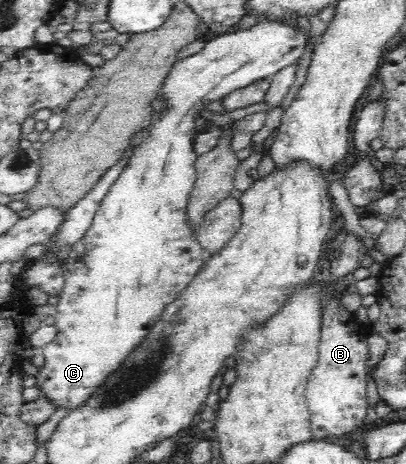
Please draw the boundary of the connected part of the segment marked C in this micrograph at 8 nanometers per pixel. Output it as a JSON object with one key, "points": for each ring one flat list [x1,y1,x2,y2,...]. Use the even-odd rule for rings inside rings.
{"points":[[273,19,270,21,261,20,255,23,255,26,245,28,245,30,237,30,237,32,231,32,231,34,225,33,222,35,213,36,211,40,205,41,203,48,192,54,187,58,178,58,171,67,171,70,167,73,167,76,163,79,163,84,160,86,159,99,165,104,165,110,152,110,148,123,143,125,136,133,131,137,128,142,128,148,126,150,126,163,124,164,123,170,119,173,119,176,115,179,115,182,111,186,111,189,107,191,107,195,101,200,100,206,97,209,97,213,93,218,93,223,88,228,87,233,79,241,72,244,72,250,69,257,64,262,65,272,65,284,61,294,59,294,59,300,56,304,57,312,54,314,56,320,54,326,58,329,58,334,55,342,47,344,41,349,41,353,44,355,45,364,39,368,39,372,35,378,37,380,37,388,39,388,40,394,45,395,53,399,53,403,57,403,57,406,72,409,74,406,79,406,84,400,87,400,92,390,95,390,102,382,103,379,112,370,118,367,118,364,139,344,139,341,143,340,147,336,148,331,151,330,153,324,157,322,159,315,163,312,163,309,171,304,178,296,181,291,191,282,191,279,199,273,199,270,205,264,204,249,195,239,194,234,187,225,187,204,191,190,194,188,194,182,196,181,196,168,195,162,199,158,200,154,195,151,195,126,197,126,197,120,201,118,201,114,205,110,209,110,207,106,213,104,213,102,222,102,223,98,234,93,236,90,247,88,259,80,263,80,267,77,273,77,275,74,281,72,284,68,296,64,297,60,303,56,305,48,307,48,307,42,311,38,311,33,307,32,305,28,301,28,294,21,279,21,279,19]]}

